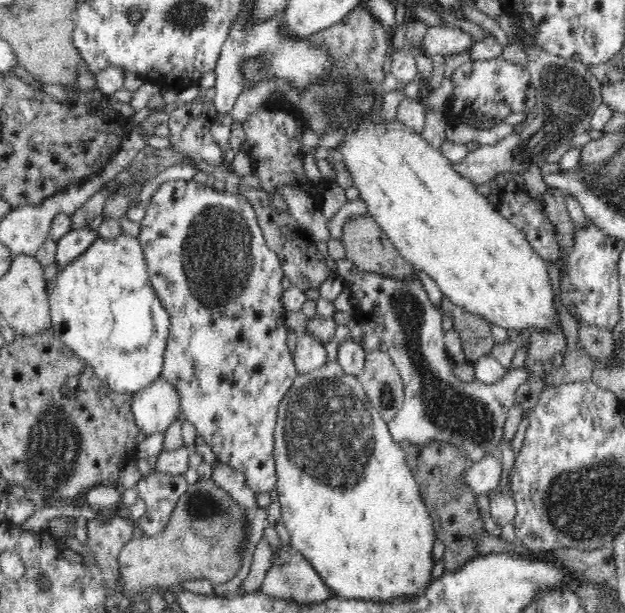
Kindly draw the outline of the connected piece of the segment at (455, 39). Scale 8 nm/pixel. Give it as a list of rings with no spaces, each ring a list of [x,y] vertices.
[[[432,26],[429,27],[424,35],[420,50],[424,54],[431,55],[452,55],[469,51],[474,43],[474,39],[469,32],[464,32],[457,27]]]

